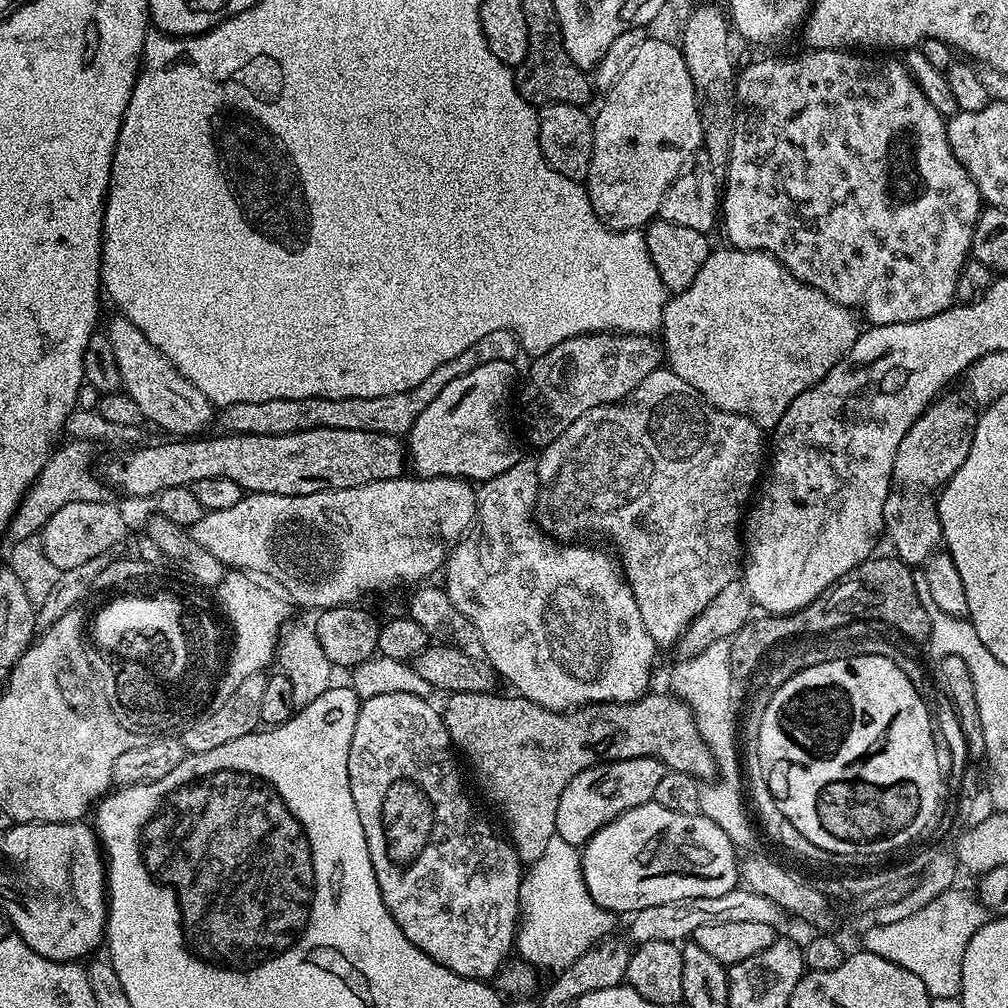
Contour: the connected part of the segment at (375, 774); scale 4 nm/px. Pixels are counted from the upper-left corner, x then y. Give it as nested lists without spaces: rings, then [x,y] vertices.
[[[378,694],[378,698],[363,701],[358,714],[358,722],[354,722],[354,734],[350,742],[348,755],[348,777],[350,778],[350,794],[354,794],[354,806],[358,810],[358,818],[362,818],[362,830],[366,834],[366,846],[370,850],[370,862],[374,866],[376,881],[382,894],[382,902],[386,902],[386,910],[398,922],[402,934],[425,952],[434,962],[446,966],[446,970],[454,970],[454,974],[465,976],[471,980],[487,981],[500,971],[500,965],[509,959],[514,948],[520,919],[520,882],[522,865],[512,841],[500,836],[476,813],[470,797],[464,793],[464,780],[460,777],[460,768],[456,765],[457,753],[450,734],[444,725],[444,717],[432,705],[431,699],[414,694]]]

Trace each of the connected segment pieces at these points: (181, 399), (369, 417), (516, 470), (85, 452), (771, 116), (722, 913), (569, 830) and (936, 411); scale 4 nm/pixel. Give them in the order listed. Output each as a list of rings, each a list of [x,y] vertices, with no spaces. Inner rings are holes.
[[[113,315],[113,320],[106,327],[106,335],[110,346],[114,350],[114,358],[118,362],[120,384],[134,402],[138,402],[138,410],[142,410],[145,421],[150,425],[157,424],[160,428],[172,432],[176,438],[192,438],[208,423],[214,420],[214,405],[177,370],[166,358],[166,354],[159,352],[153,344],[124,316]]]
[[[494,330],[494,334],[486,334],[486,338],[478,338],[478,342],[474,342],[474,346],[470,346],[470,350],[462,350],[462,354],[458,354],[458,358],[450,358],[450,362],[442,362],[442,366],[438,366],[438,370],[433,370],[427,378],[418,382],[418,386],[405,392],[386,394],[382,398],[298,398],[297,400],[274,398],[270,402],[238,402],[227,405],[221,411],[224,412],[221,416],[219,413],[218,424],[220,420],[221,426],[224,427],[221,429],[225,433],[237,436],[277,436],[311,428],[333,428],[334,430],[366,430],[367,432],[403,437],[411,432],[418,414],[422,414],[422,410],[426,410],[426,406],[430,406],[430,402],[434,402],[434,398],[438,398],[438,394],[442,394],[443,388],[450,386],[450,382],[454,382],[454,378],[462,378],[462,374],[466,374],[486,362],[515,361],[516,355],[521,355],[521,352],[520,341],[511,332]]]
[[[522,458],[510,470],[498,474],[494,478],[483,481],[479,485],[478,495],[474,500],[474,516],[480,520],[480,533],[473,540],[464,538],[448,553],[447,561],[442,569],[442,587],[447,592],[450,602],[458,606],[462,614],[478,630],[480,650],[483,659],[496,673],[501,681],[509,680],[515,691],[543,708],[549,708],[555,712],[567,712],[581,704],[601,704],[602,702],[634,702],[645,692],[649,691],[652,680],[652,663],[656,660],[658,645],[650,638],[650,634],[644,625],[642,610],[638,610],[638,602],[634,602],[632,592],[628,588],[627,579],[618,563],[615,555],[607,556],[600,548],[587,548],[584,542],[572,542],[567,546],[552,548],[553,541],[539,528],[532,524],[532,507],[536,504],[536,492],[538,493],[538,472],[528,458]]]
[[[69,439],[67,443],[61,443],[53,451],[48,457],[46,466],[42,466],[38,478],[28,487],[25,496],[20,499],[20,505],[12,515],[12,521],[8,523],[6,536],[7,539],[10,538],[9,541],[15,542],[37,535],[43,529],[44,524],[48,523],[62,506],[67,506],[72,502],[98,503],[109,499],[109,485],[101,477],[100,481],[98,477],[92,476],[91,470],[88,469],[88,463],[92,460],[93,445],[87,440]]]
[[[818,48],[804,50],[801,56],[768,56],[765,60],[756,60],[753,64],[748,64],[745,68],[741,67],[739,69],[736,77],[736,102],[738,107],[736,109],[736,125],[734,126],[734,142],[730,146],[730,162],[726,169],[726,175],[722,180],[722,228],[724,224],[724,230],[728,234],[727,243],[731,247],[750,250],[751,252],[769,252],[775,260],[782,262],[782,266],[786,266],[786,270],[790,270],[790,274],[794,274],[794,278],[798,278],[812,288],[817,288],[819,292],[829,296],[835,304],[853,309],[862,316],[864,312],[865,317],[863,316],[863,319],[865,321],[868,319],[867,323],[869,325],[918,322],[922,318],[934,318],[934,314],[942,314],[946,309],[957,303],[956,287],[958,286],[958,278],[961,270],[964,269],[965,264],[970,259],[974,226],[978,222],[982,211],[982,201],[978,186],[970,178],[970,174],[962,166],[962,162],[956,160],[954,156],[954,150],[948,141],[948,125],[945,116],[938,110],[934,110],[934,106],[930,106],[926,94],[916,85],[914,78],[908,73],[907,67],[901,61],[899,64],[896,60],[871,60],[868,56],[871,55],[857,54],[852,50]]]
[[[737,886],[730,894],[722,894],[718,898],[682,898],[678,902],[662,902],[662,906],[646,906],[646,910],[635,913],[631,917],[632,925],[628,932],[632,935],[633,945],[646,942],[677,942],[687,941],[698,930],[698,926],[707,926],[713,922],[766,922],[773,926],[779,925],[782,909],[770,898],[748,888]]]
[[[645,756],[629,760],[609,760],[582,770],[582,774],[578,774],[572,779],[570,786],[562,790],[562,798],[558,798],[556,835],[562,838],[562,842],[577,846],[587,844],[593,834],[602,830],[602,826],[621,816],[626,810],[653,803],[654,789],[658,782],[662,782],[665,771],[666,766],[661,760]]]
[[[940,398],[929,404],[928,409],[916,419],[914,426],[910,426],[910,430],[906,430],[906,438],[902,438],[902,442],[898,442],[898,454],[894,454],[892,478],[897,485],[903,486],[905,489],[939,489],[947,484],[948,479],[958,470],[958,466],[962,466],[962,462],[966,462],[966,454],[970,454],[970,442],[976,429],[977,413],[975,411],[972,413],[973,409],[967,403],[964,405],[959,404],[956,400],[944,399]]]

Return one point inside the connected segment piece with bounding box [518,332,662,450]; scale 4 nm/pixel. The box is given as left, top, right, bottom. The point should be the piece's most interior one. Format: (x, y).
(580, 374)

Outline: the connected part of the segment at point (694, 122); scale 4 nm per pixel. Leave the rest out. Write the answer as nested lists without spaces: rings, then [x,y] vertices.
[[[645,38],[642,46],[638,46],[638,50],[634,50],[634,62],[630,62],[630,66],[626,66],[622,78],[618,78],[618,82],[614,82],[614,86],[607,89],[603,93],[604,101],[600,104],[600,109],[594,112],[592,121],[592,157],[590,158],[590,170],[588,171],[588,179],[586,187],[588,197],[590,198],[590,206],[594,210],[594,214],[607,228],[613,228],[616,232],[625,232],[631,228],[643,229],[645,226],[657,219],[660,207],[664,201],[666,190],[680,177],[680,173],[684,171],[688,160],[692,156],[692,152],[699,153],[704,142],[704,130],[702,128],[702,118],[700,117],[700,102],[696,99],[696,91],[694,90],[694,82],[690,78],[690,70],[684,61],[684,53],[680,51],[675,43],[672,44],[668,40],[652,40]]]

